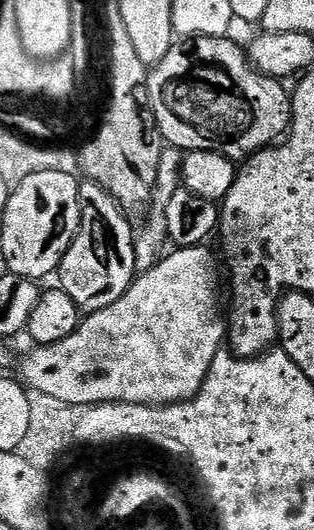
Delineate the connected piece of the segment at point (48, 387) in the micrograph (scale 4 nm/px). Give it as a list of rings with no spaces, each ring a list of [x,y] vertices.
[[[202,246],[170,251],[134,279],[122,300],[107,306],[107,310],[88,313],[75,334],[63,342],[34,347],[34,352],[21,364],[19,376],[25,388],[73,404],[164,406],[192,400],[209,377],[209,368],[227,340],[227,320],[223,308],[221,312],[221,296],[217,293],[219,260],[207,249]]]

